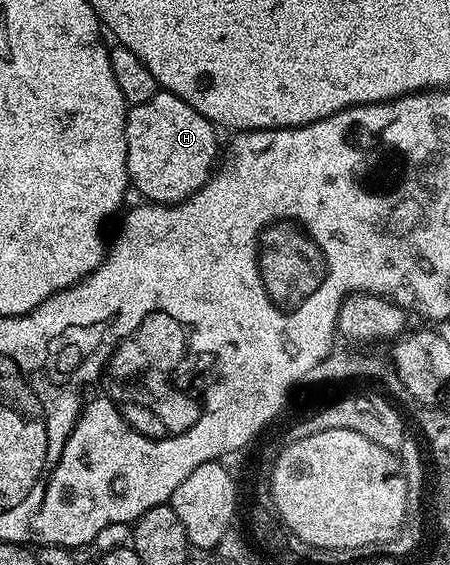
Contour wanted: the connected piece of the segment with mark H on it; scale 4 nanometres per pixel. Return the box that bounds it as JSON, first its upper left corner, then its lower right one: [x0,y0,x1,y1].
[125,89,221,203]

